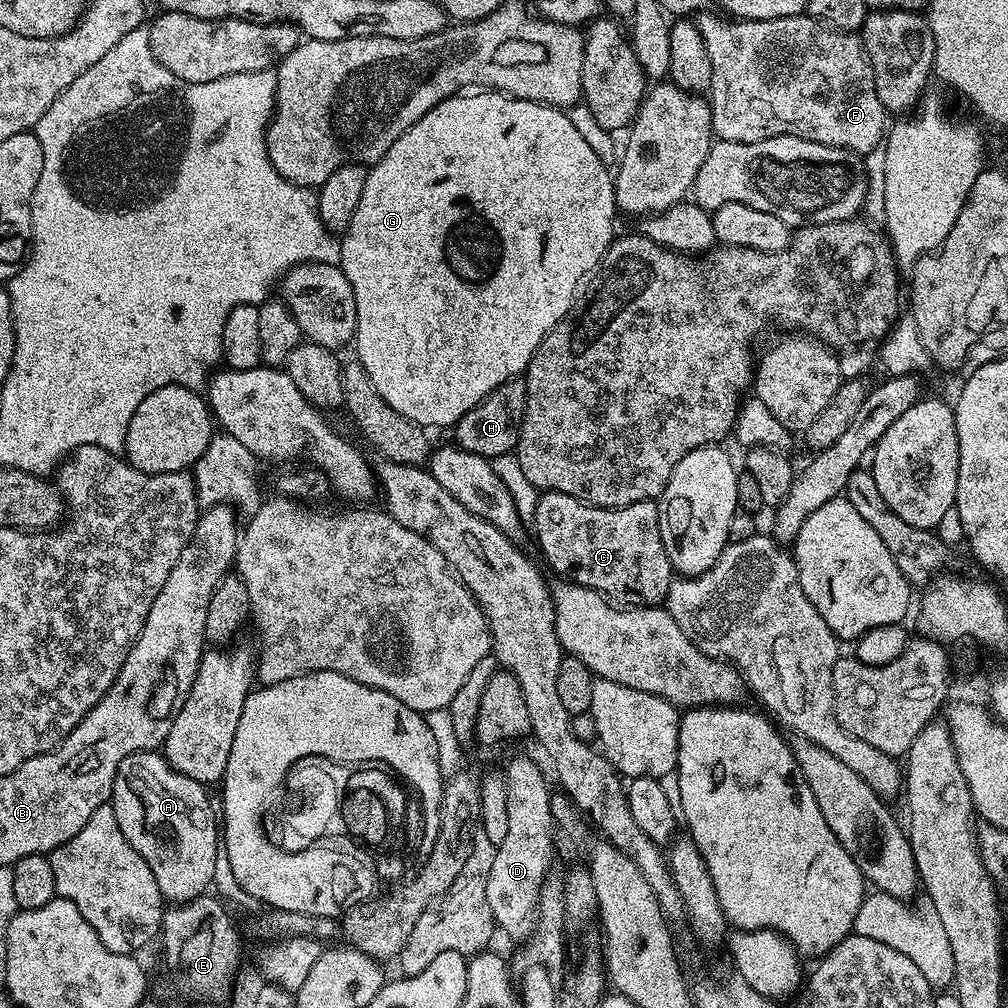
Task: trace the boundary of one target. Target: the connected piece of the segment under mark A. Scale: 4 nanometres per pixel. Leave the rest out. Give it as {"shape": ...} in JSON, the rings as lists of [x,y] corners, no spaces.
{"shape":[[[156,750],[130,754],[118,766],[112,783],[110,803],[122,834],[126,834],[126,842],[130,842],[130,846],[134,846],[134,850],[138,850],[142,858],[146,858],[158,882],[158,890],[164,895],[165,901],[176,906],[189,904],[205,895],[216,876],[216,852],[218,856],[218,841],[222,832],[218,827],[217,809],[215,812],[208,801],[208,792],[209,789],[194,778],[174,771]]]}

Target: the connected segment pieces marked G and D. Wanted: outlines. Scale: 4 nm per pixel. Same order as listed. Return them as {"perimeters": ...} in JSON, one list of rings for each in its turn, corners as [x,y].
{"perimeters":[[[[476,90],[438,102],[434,110],[403,132],[381,160],[368,168],[362,202],[358,202],[348,231],[340,240],[338,267],[346,274],[354,290],[355,359],[366,370],[370,382],[374,382],[374,390],[378,390],[378,394],[382,394],[382,398],[398,410],[398,414],[416,424],[429,429],[444,428],[447,424],[448,427],[455,426],[498,386],[528,371],[528,363],[548,331],[573,311],[572,299],[576,296],[580,279],[595,273],[600,267],[600,259],[614,239],[612,223],[616,216],[618,205],[613,173],[609,165],[604,164],[594,150],[590,150],[582,134],[574,130],[574,122],[570,122],[567,111],[551,108],[548,104],[536,104],[533,100],[520,100],[495,90]]],[[[516,756],[508,764],[508,769],[503,769],[502,775],[506,782],[506,811],[508,830],[506,838],[496,845],[494,866],[490,866],[490,874],[486,878],[486,902],[490,902],[492,919],[502,933],[505,932],[515,942],[523,942],[532,935],[536,928],[536,907],[544,880],[550,875],[548,868],[552,864],[552,848],[554,852],[554,825],[552,822],[552,804],[548,780],[544,772],[528,756]]]]}

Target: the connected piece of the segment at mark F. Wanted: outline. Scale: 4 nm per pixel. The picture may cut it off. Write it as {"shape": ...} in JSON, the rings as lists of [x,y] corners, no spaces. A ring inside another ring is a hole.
{"shape":[[[704,10],[695,17],[694,26],[702,34],[706,54],[710,58],[710,70],[712,71],[712,86],[710,89],[710,103],[712,105],[712,131],[720,138],[743,138],[745,141],[765,140],[771,136],[797,136],[810,142],[829,144],[835,148],[845,148],[851,152],[865,154],[874,146],[885,139],[886,123],[884,116],[886,110],[878,98],[874,70],[868,61],[868,55],[864,49],[863,39],[855,32],[840,32],[836,28],[829,28],[821,24],[814,17],[801,14],[798,16],[783,16],[773,20],[742,20],[737,19],[736,24],[730,24],[718,16],[711,16],[710,11]]]}

